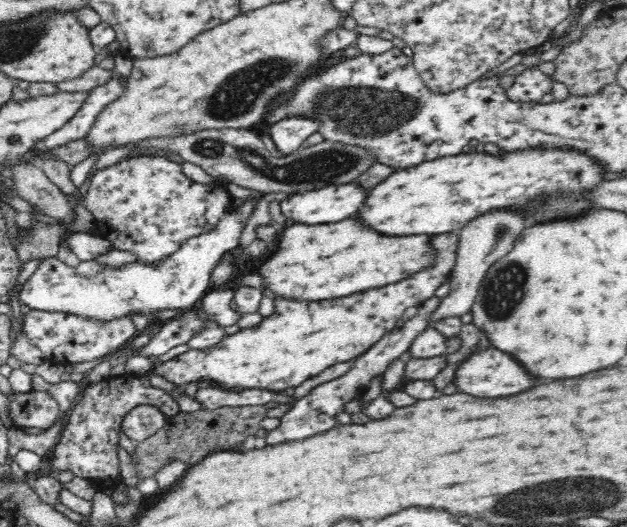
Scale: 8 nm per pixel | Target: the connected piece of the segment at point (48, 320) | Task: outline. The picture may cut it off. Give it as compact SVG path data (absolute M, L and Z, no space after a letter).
M31 310L24 319L24 332L28 341L41 349L48 360L69 365L91 362L127 347L140 334L131 317L118 317L111 321L85 318L63 312Z

